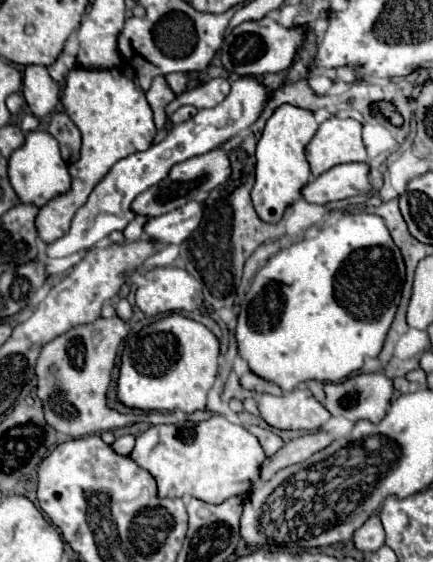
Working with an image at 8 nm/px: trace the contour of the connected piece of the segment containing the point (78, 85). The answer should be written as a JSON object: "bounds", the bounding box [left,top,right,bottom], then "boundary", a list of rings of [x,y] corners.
{"bounds":[36,68,156,244],"boundary":[[[118,68],[70,70],[62,94],[62,104],[66,108],[66,114],[72,118],[72,122],[78,126],[82,134],[82,150],[80,150],[80,160],[70,166],[70,178],[72,178],[70,190],[58,194],[48,204],[44,204],[36,218],[38,236],[46,244],[62,238],[68,232],[76,210],[84,204],[84,200],[94,190],[94,186],[110,172],[110,168],[122,156],[150,148],[156,134],[152,110],[146,102],[144,92],[136,88],[136,84],[128,80]]]}

